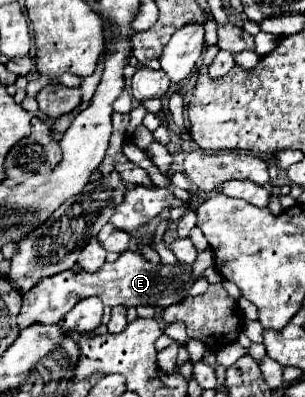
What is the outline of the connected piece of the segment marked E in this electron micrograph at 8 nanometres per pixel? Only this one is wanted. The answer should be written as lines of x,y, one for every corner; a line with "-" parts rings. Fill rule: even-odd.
123,251
117,261
105,262
101,271
97,271
97,273
61,271
57,275
41,279
31,291
27,291
23,295
23,307
21,307
21,313
17,315
19,329
29,327
29,323
45,323
45,325
59,323
61,317
77,301
91,297
91,295
101,297
103,305
107,305
107,307
115,307
115,305
169,307
173,303
179,303
185,297
185,293
189,291
189,287
193,285
193,281
197,279
195,275
187,275
171,265
153,265
143,255
139,255
135,251

